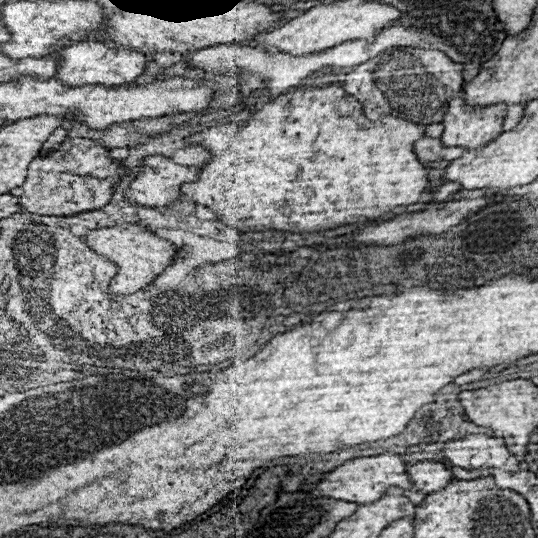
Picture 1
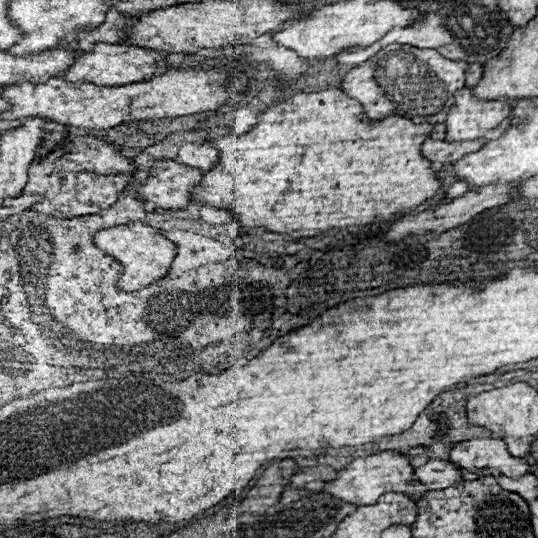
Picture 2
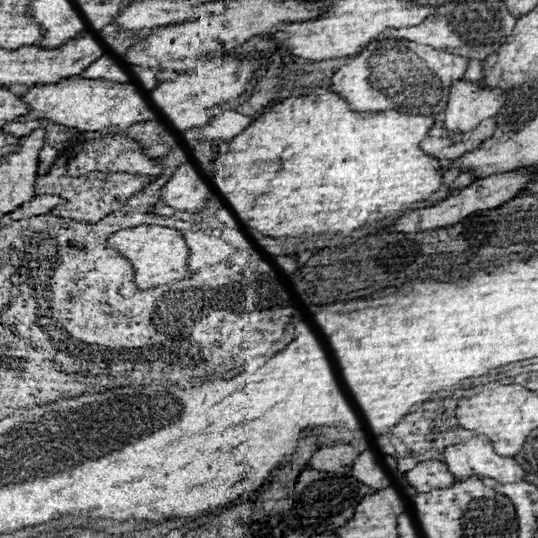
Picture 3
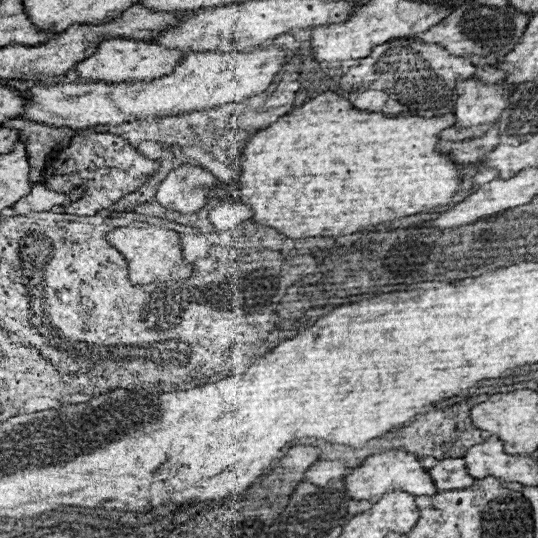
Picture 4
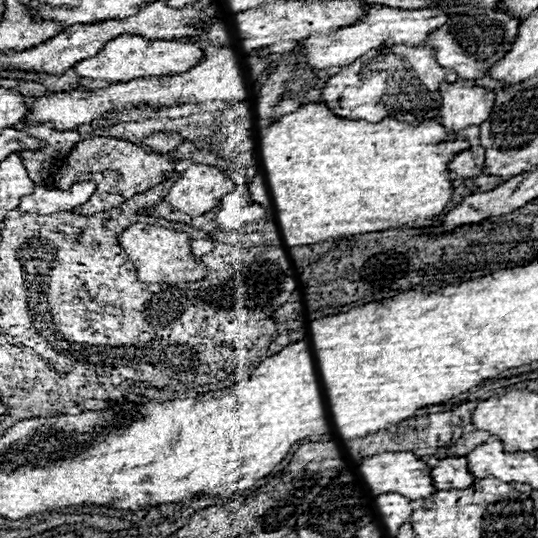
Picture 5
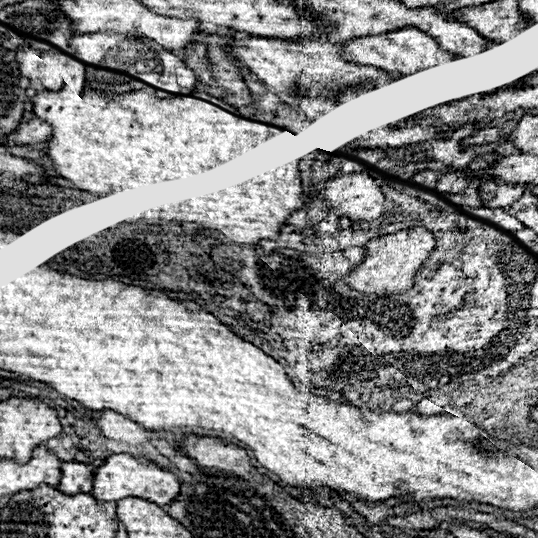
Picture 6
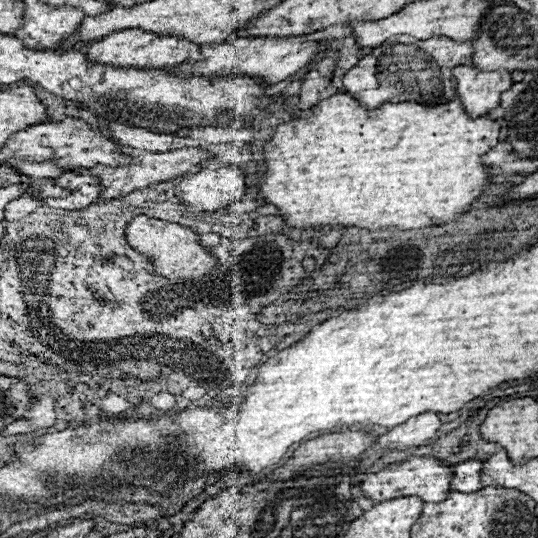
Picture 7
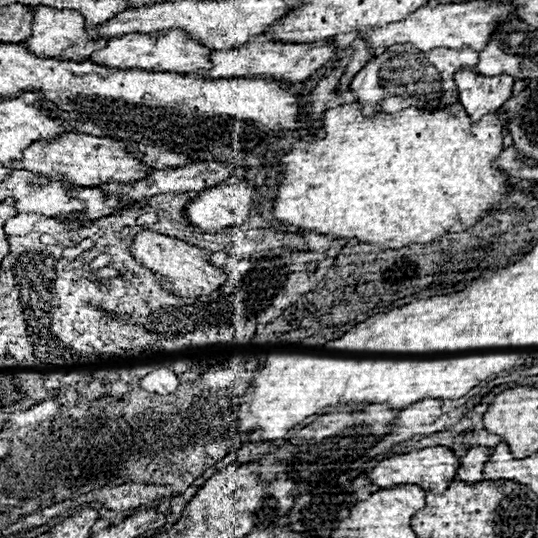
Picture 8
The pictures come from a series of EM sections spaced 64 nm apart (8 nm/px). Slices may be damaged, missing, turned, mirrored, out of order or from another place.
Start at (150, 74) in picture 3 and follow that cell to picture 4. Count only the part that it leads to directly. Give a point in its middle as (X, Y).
(119, 60)

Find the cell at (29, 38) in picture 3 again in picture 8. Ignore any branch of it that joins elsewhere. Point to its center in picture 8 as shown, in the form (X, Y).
(60, 34)

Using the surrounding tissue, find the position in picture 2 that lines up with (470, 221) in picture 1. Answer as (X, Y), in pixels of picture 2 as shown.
(470, 221)

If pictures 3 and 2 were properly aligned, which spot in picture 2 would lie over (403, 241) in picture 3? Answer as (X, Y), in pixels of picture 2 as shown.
(412, 243)

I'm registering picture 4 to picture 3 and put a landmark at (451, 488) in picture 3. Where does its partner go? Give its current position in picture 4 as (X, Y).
(467, 486)

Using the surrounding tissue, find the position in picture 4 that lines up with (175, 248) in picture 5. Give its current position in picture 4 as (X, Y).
(172, 246)

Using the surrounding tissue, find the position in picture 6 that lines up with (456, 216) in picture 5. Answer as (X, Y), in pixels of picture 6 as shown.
(52, 180)

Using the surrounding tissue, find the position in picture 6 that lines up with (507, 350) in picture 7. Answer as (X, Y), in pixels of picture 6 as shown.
(33, 351)

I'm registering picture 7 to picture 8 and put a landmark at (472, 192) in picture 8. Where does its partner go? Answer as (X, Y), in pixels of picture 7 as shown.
(472, 186)

